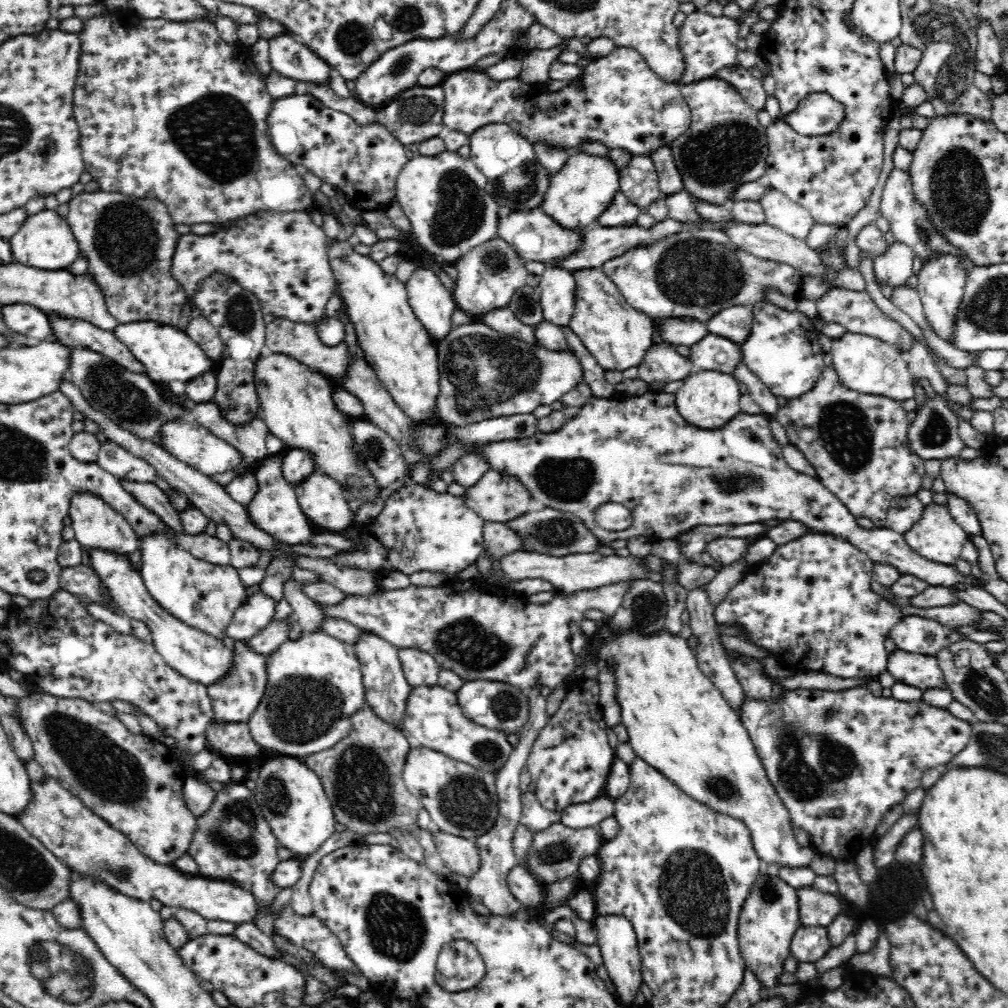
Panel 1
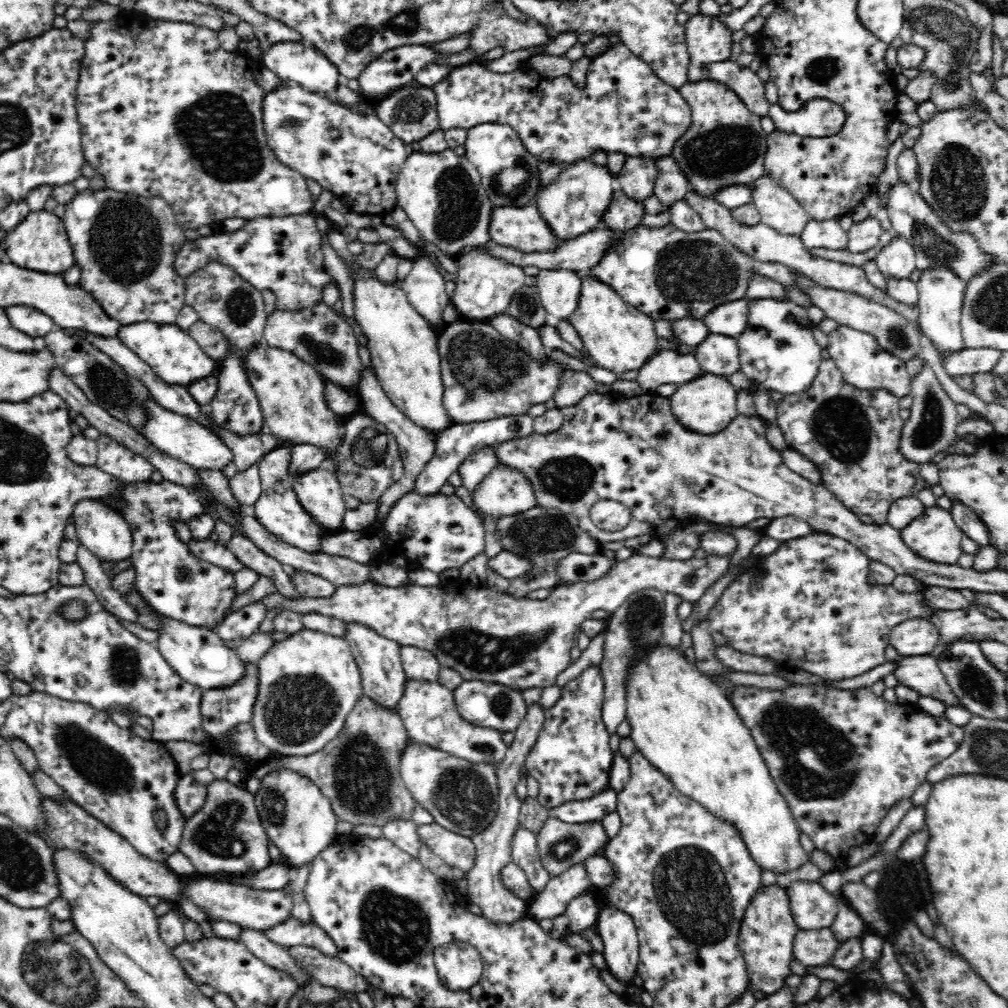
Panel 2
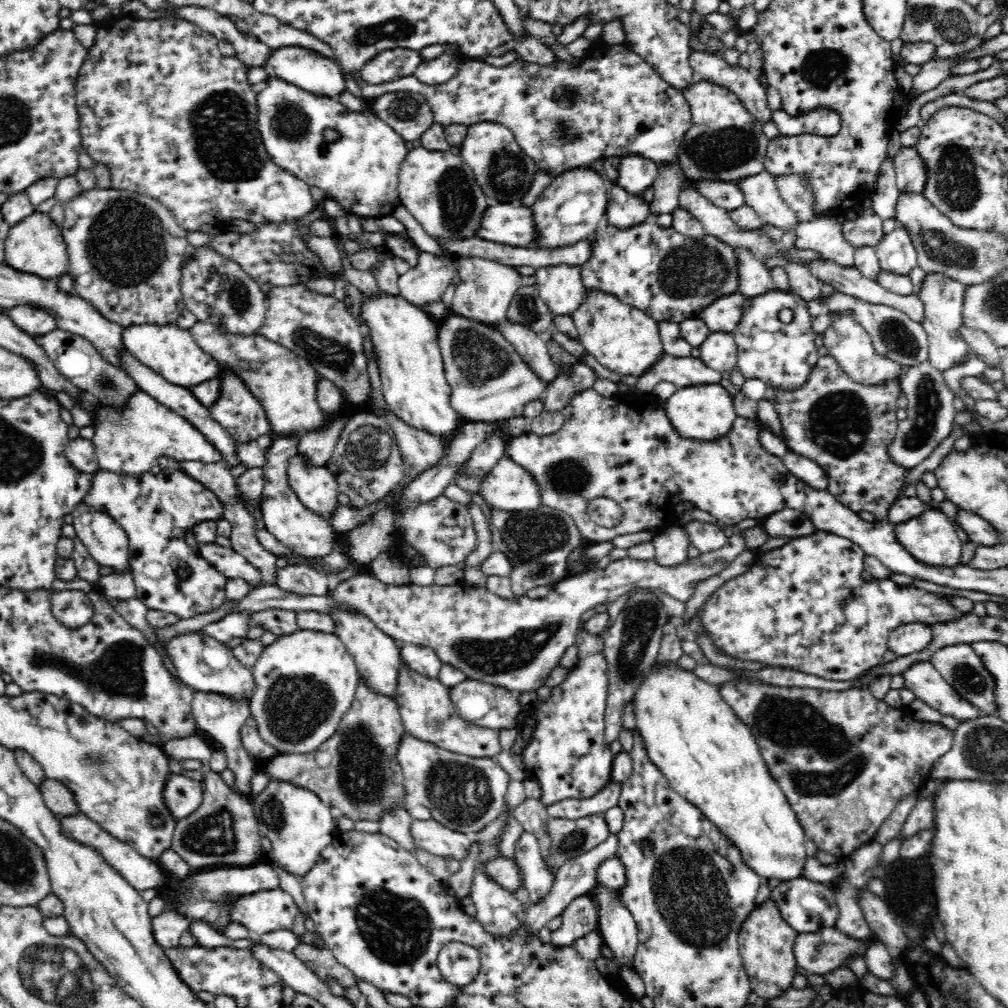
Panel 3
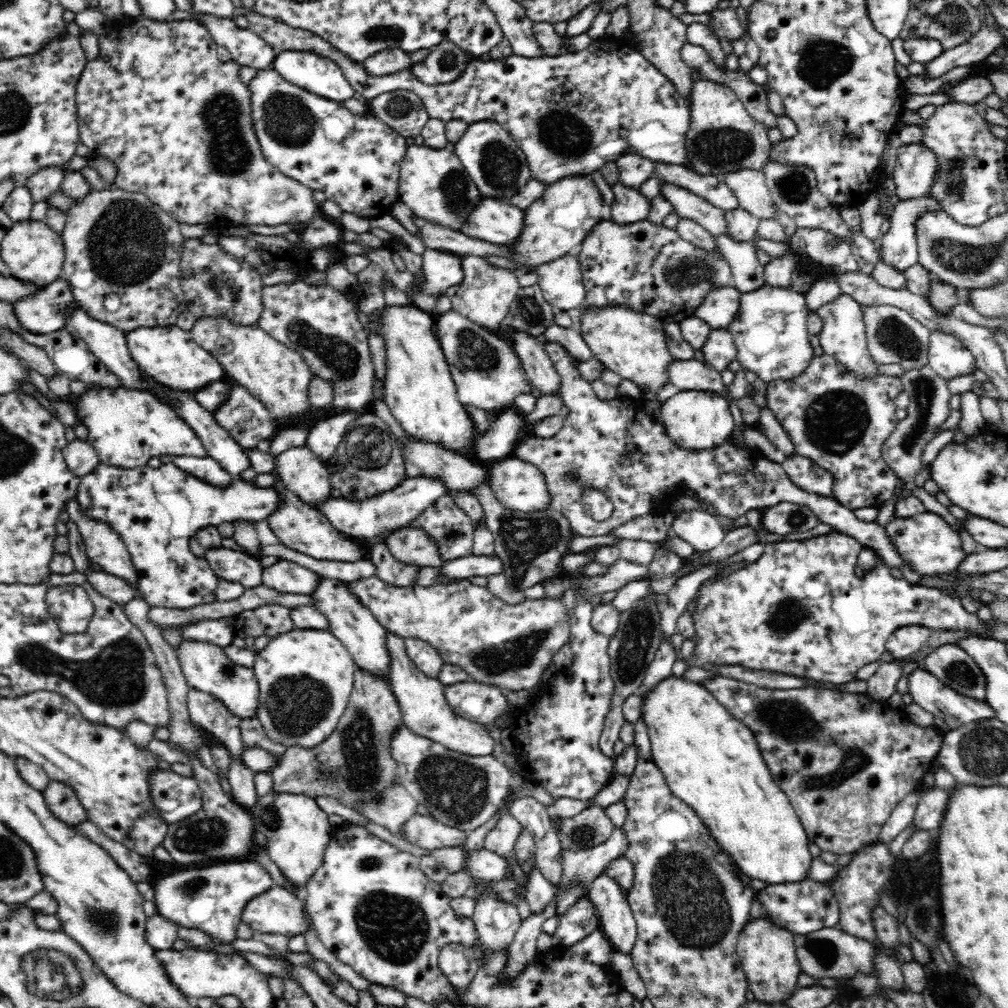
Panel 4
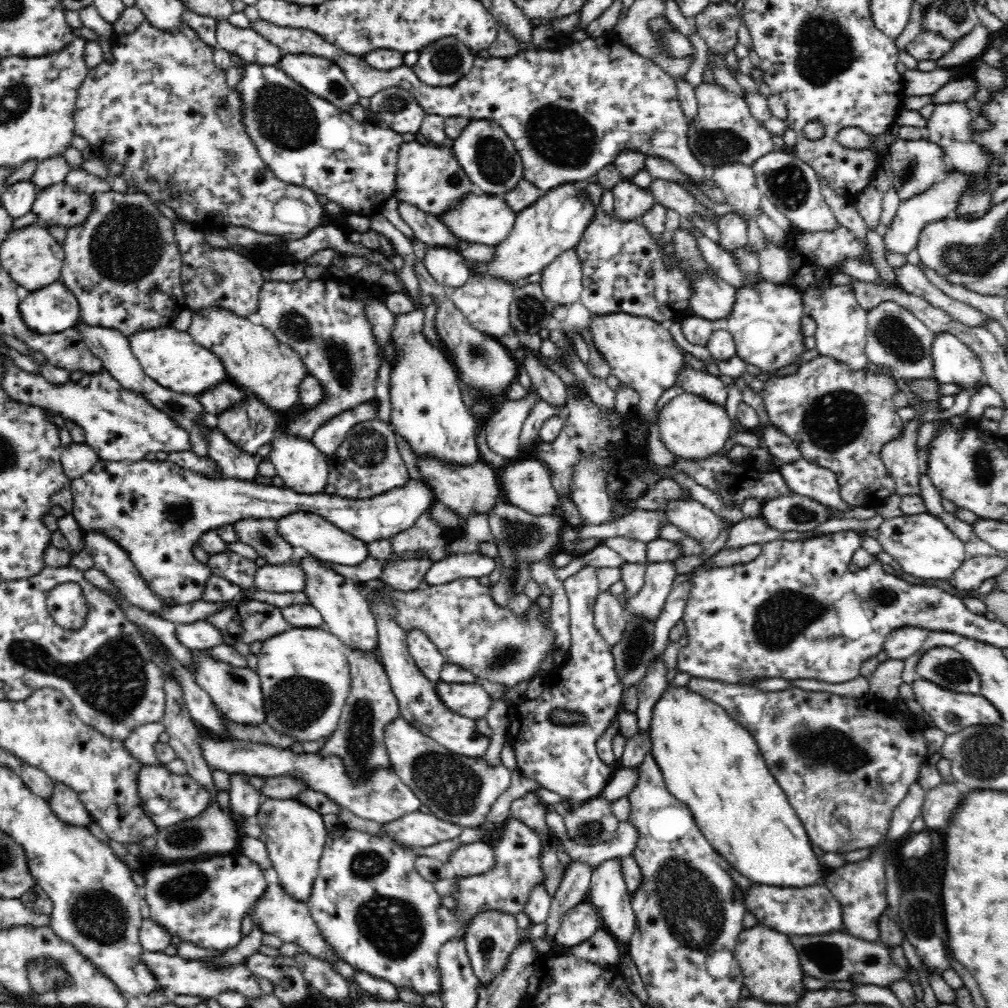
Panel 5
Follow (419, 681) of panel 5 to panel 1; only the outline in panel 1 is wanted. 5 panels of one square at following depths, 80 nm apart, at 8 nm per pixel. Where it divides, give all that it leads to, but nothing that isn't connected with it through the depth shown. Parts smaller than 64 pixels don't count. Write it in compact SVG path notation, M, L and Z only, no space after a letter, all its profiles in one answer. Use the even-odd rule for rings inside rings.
M438 685L411 690L403 728L411 748L428 747L436 752L443 752L454 760L494 776L508 762L514 748L503 732L480 726L466 718L458 704L457 694Z

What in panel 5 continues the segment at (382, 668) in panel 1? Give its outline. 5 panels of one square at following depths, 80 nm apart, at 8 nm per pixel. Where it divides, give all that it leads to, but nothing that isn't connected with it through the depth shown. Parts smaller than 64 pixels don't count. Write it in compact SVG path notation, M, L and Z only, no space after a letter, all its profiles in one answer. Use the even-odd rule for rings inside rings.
M303 554L299 561L300 567L306 571L307 576L306 598L320 611L323 620L328 625L329 632L334 634L348 649L358 649L364 655L374 655L381 663L378 623L376 623L366 596L358 589L358 585L352 579L323 568L321 561L314 556Z

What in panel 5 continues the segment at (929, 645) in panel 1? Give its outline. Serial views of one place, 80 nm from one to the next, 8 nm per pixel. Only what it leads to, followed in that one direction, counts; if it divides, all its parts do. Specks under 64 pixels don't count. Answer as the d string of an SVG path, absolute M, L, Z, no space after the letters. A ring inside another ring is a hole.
M903 627L893 631L884 642L883 650L890 659L903 660L916 654L927 642L930 632L919 627Z

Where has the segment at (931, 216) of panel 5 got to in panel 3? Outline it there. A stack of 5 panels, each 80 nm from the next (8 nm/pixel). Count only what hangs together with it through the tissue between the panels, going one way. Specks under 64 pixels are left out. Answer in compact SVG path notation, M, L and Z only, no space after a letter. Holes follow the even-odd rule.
M900 225L891 233L884 235L877 244L878 262L882 271L906 276L917 267L917 252L908 231Z

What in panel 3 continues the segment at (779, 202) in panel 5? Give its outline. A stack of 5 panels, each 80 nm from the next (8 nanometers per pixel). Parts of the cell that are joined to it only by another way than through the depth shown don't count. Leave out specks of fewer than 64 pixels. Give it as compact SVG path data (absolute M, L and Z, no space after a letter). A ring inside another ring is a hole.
M780 175L775 178L775 183L787 205L799 214L800 223L812 220L812 218L824 217L814 213L814 209L812 209L814 197L806 189L806 183L800 175ZM873 208L866 209L857 215L854 220L842 223L842 234L854 247L854 250L863 246L875 247L883 239L882 221Z

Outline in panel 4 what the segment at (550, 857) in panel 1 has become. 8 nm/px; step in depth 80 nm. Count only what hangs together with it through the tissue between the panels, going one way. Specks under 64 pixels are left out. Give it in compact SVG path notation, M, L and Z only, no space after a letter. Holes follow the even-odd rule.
M600 807L583 810L572 818L558 819L553 826L560 841L560 854L556 856L558 861L562 860L562 851L586 850L606 842L615 829Z

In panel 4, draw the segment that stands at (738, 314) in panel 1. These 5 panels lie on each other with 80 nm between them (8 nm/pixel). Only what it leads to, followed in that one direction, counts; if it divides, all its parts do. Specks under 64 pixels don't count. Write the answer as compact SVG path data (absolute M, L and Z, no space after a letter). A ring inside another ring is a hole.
M733 286L714 288L696 309L695 316L705 320L712 329L727 329L738 314L740 296Z

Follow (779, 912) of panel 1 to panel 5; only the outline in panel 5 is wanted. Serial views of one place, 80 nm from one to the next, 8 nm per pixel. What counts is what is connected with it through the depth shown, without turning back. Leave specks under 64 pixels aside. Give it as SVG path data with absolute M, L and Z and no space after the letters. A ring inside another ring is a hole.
M762 923L746 928L739 934L739 940L731 954L733 962L744 974L744 983L752 992L752 998L777 1005L794 1006L801 998L805 973L799 961L797 949L790 935L778 932Z

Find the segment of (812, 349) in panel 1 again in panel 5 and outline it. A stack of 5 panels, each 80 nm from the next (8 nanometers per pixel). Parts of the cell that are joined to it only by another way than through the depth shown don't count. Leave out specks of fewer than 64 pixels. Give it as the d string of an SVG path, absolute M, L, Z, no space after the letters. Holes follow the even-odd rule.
M760 280L750 288L738 289L736 302L730 316L724 321L724 328L732 334L737 355L746 364L756 366L760 372L773 374L795 364L800 366L806 347L801 331L805 317L803 298L788 285L776 286Z

